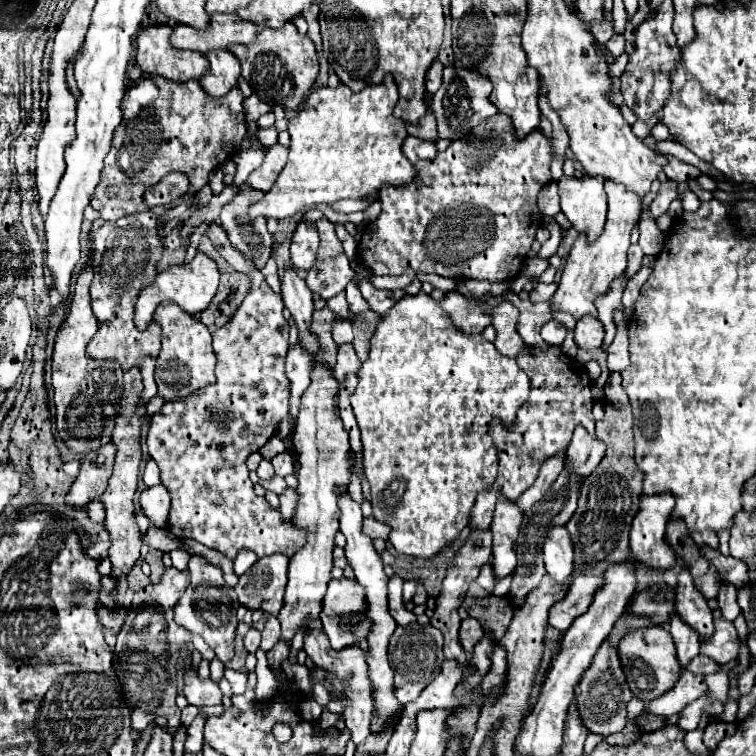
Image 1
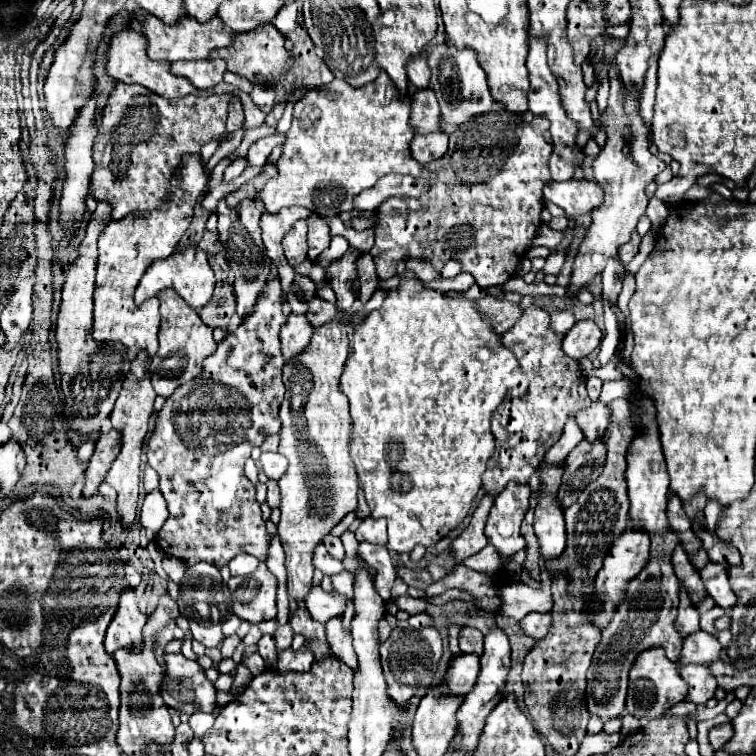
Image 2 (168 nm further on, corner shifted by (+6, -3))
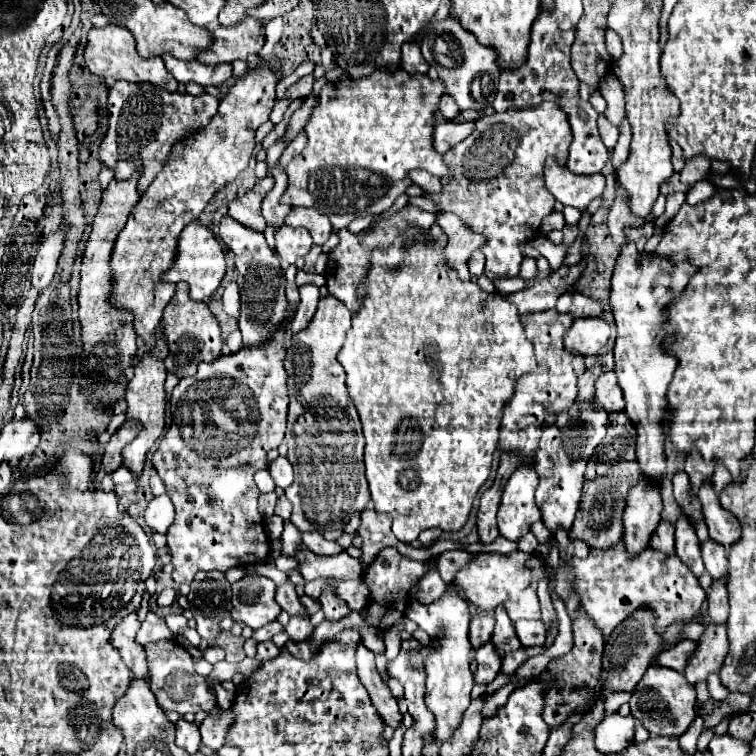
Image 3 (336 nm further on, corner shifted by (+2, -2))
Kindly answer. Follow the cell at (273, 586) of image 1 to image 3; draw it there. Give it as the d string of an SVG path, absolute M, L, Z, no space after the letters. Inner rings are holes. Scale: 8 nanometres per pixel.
M243 576L233 584L231 618L257 630L281 614L275 602L275 582L265 576Z

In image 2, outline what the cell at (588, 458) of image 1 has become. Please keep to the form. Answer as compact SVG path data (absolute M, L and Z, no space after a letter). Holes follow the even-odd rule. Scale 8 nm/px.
M593 401L591 407L577 413L575 419L577 419L577 423L581 425L581 429L585 433L585 439L589 439L589 441L601 439L607 425L609 425L609 405Z

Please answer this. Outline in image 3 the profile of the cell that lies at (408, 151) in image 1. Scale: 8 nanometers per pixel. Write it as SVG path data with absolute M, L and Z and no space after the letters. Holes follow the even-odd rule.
M443 122L435 126L433 132L433 146L437 152L445 154L449 148L465 140L465 136L473 132L473 122L463 122L463 124L453 124L453 122Z

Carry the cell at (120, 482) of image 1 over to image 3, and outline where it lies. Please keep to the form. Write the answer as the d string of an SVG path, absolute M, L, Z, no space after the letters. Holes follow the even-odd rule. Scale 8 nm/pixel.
M159 340L153 350L143 358L139 360L139 364L133 368L133 378L127 382L127 392L125 392L125 400L127 400L127 410L125 410L125 416L129 420L137 420L139 424L143 424L141 432L137 434L137 438L127 444L123 448L123 466L129 468L129 472L133 474L133 478L137 480L143 472L143 462L145 462L145 456L147 452L151 450L153 442L159 438L159 434L163 432L165 428L165 404L167 404L167 398L165 398L165 392L163 392L163 384L165 384L165 366L163 366L163 360L167 356L167 346L163 340Z

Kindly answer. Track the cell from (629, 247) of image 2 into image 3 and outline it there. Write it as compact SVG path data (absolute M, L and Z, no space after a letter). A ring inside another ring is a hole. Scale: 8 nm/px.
M645 222L641 228L627 228L625 236L629 242L633 242L641 250L645 246L645 242L653 236L653 222Z

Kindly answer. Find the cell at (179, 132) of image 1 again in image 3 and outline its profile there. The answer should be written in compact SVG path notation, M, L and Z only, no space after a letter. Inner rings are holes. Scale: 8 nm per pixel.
M125 80L115 82L113 88L109 90L107 114L109 128L99 146L99 158L103 166L107 166L113 172L115 180L123 182L137 174L139 194L147 190L153 178L167 164L173 146L177 142L185 142L185 138L191 132L195 132L193 128L177 130L177 94L165 92L163 88L157 88L147 82L139 84L131 84Z

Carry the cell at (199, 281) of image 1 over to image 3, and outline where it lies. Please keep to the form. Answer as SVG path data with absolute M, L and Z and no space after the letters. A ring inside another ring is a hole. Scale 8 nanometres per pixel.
M193 222L185 226L185 230L179 236L177 252L173 266L161 274L161 282L187 282L189 284L189 296L199 302L209 302L211 294L217 290L221 278L225 276L225 254L221 244L215 240L211 228L203 226L201 222Z

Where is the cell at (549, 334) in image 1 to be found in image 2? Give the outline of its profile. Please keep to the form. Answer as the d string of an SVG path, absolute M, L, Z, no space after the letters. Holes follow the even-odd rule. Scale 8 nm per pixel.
M561 309L561 311L551 313L551 327L557 333L567 333L573 325L575 325L575 317L573 317L573 313L569 309Z

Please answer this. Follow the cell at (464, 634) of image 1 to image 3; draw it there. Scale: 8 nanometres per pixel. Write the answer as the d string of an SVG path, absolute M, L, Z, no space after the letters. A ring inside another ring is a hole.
M475 616L471 618L471 628L469 628L469 642L477 650L479 646L487 644L491 640L495 620L493 616Z

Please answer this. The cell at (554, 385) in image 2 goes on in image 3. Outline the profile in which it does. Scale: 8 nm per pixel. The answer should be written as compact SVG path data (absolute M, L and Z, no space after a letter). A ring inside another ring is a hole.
M541 310L521 316L521 324L525 328L527 338L535 346L537 358L537 374L523 376L517 386L513 398L507 402L503 410L501 430L499 430L499 452L519 452L521 464L533 468L533 456L527 452L535 452L539 444L539 432L543 426L555 424L557 416L567 414L569 406L577 398L577 378L585 372L585 360L581 356L573 356L563 348L563 336L569 330L573 320L561 316L557 310Z

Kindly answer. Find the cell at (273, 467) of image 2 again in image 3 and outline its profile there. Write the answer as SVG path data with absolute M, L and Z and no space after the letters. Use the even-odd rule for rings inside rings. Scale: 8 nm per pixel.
M279 456L279 458L275 458L275 460L271 462L269 472L271 472L275 484L281 486L281 488L287 488L287 486L293 482L293 468L291 468L289 460L283 458L283 456Z

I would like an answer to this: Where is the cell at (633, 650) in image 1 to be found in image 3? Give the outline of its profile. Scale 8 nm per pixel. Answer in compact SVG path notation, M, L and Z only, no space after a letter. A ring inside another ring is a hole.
M653 664L647 668L645 676L639 680L637 688L633 690L629 706L633 718L639 720L649 730L649 734L681 736L695 718L695 706L697 706L695 686L691 686L681 672L669 670L661 664Z

